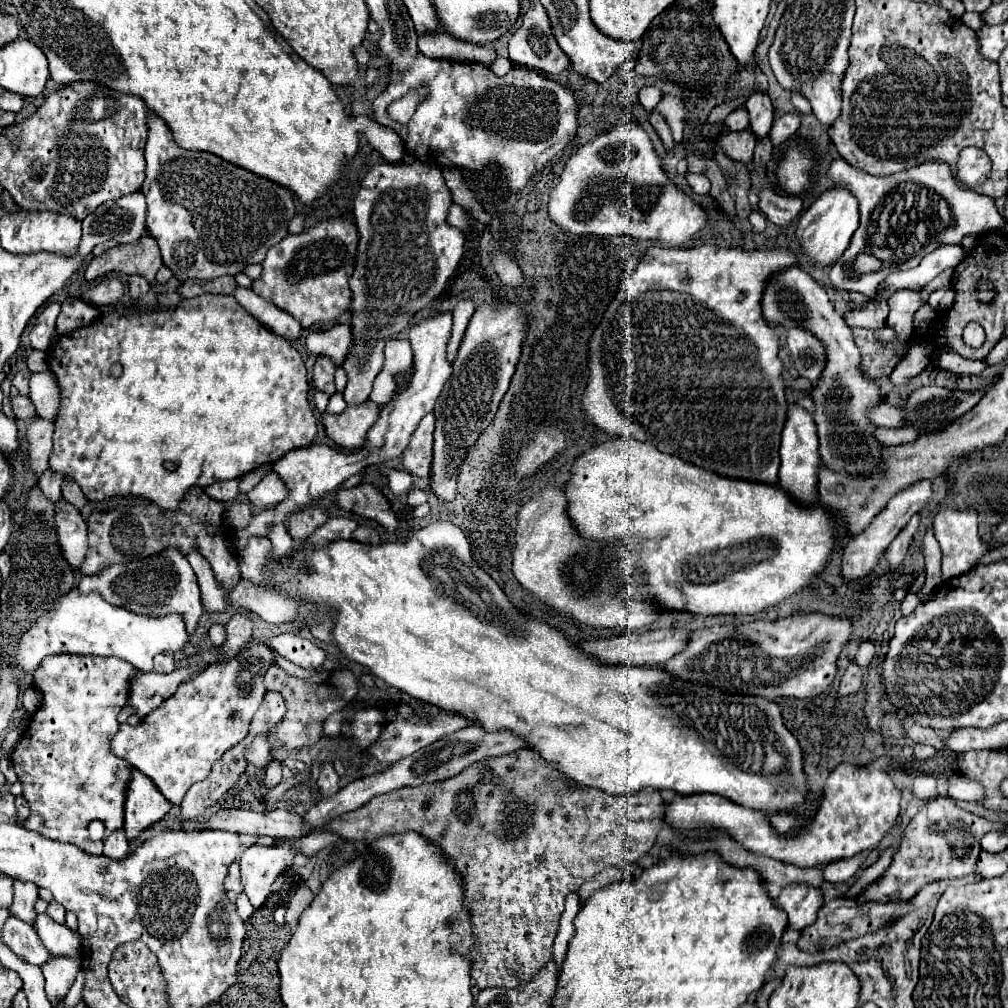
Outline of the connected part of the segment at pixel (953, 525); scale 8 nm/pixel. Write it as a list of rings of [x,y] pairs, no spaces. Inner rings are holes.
[[[973,508],[967,510],[939,510],[933,518],[933,532],[943,552],[943,580],[953,576],[961,576],[971,570],[983,556],[993,552],[993,546],[977,534],[977,512]]]

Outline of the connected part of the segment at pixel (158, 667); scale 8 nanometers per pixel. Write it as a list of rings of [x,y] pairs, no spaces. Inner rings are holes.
[[[159,654],[155,662],[155,672],[173,672],[175,670],[175,660],[171,654]]]

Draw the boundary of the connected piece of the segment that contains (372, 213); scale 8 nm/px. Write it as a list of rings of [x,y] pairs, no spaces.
[[[399,162],[399,164],[377,164],[373,166],[361,182],[359,194],[355,198],[353,216],[359,230],[359,248],[355,272],[351,276],[353,290],[353,322],[351,330],[355,336],[355,346],[349,352],[349,358],[343,362],[349,382],[343,392],[347,404],[361,404],[369,400],[371,386],[375,376],[383,368],[383,344],[397,332],[409,326],[409,318],[427,306],[437,294],[443,292],[447,280],[453,276],[461,256],[465,234],[447,224],[447,212],[451,206],[451,192],[445,186],[441,170],[433,166],[423,166],[423,162]]]

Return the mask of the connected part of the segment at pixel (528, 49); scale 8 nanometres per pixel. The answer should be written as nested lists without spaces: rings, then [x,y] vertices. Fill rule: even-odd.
[[[531,2],[529,4],[527,12],[523,14],[521,26],[511,36],[511,40],[509,40],[509,58],[517,66],[539,70],[539,72],[551,74],[551,76],[557,76],[557,74],[561,74],[561,72],[565,72],[569,68],[569,58],[557,46],[557,42],[555,42],[555,38],[551,34],[547,12],[545,12],[545,8],[539,2]]]

